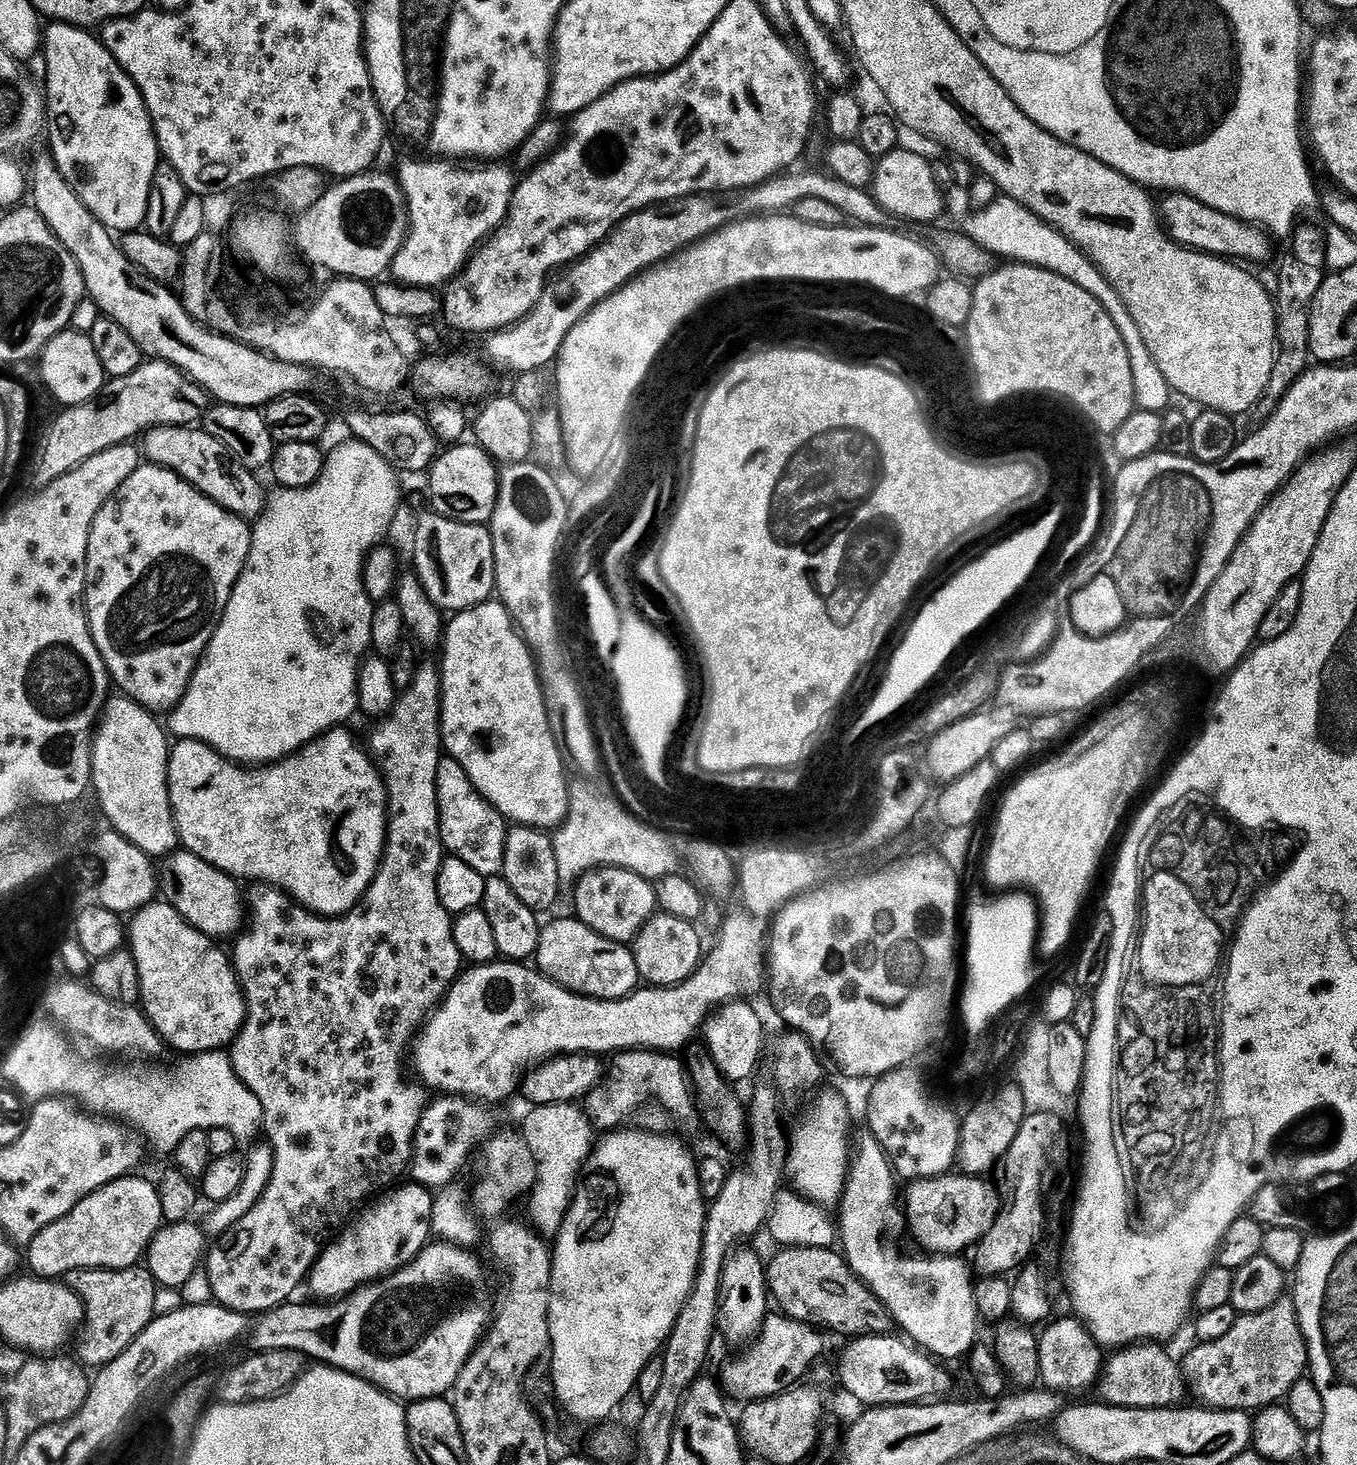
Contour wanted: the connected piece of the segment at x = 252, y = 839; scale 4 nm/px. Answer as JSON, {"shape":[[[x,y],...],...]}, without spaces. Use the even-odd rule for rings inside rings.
{"shape":[[[344,726],[331,728],[317,740],[311,740],[299,752],[294,752],[291,756],[267,766],[241,766],[200,740],[177,739],[171,745],[168,758],[168,793],[172,803],[172,817],[176,819],[179,843],[187,851],[198,854],[198,858],[210,862],[216,868],[221,868],[233,878],[241,878],[240,876],[274,878],[278,880],[277,883],[286,884],[284,886],[302,899],[311,911],[329,918],[344,916],[351,908],[356,907],[374,882],[376,872],[380,869],[380,860],[384,857],[384,846],[388,842],[388,787],[384,785],[384,777],[380,775],[376,761],[365,751],[361,741],[359,744],[346,729]]]}

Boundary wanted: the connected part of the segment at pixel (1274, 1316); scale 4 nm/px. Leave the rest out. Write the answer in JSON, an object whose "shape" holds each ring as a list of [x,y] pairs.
{"shape":[[[1282,1298],[1258,1314],[1241,1315],[1232,1329],[1218,1338],[1218,1342],[1197,1343],[1195,1347],[1188,1356],[1188,1368],[1204,1394],[1203,1403],[1212,1410],[1263,1410],[1279,1405],[1309,1371],[1308,1346],[1304,1342],[1300,1319],[1296,1317],[1296,1302],[1292,1298]]]}

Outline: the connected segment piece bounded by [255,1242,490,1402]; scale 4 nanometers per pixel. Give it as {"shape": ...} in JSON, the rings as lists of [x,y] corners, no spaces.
{"shape":[[[432,1242],[391,1276],[360,1288],[350,1296],[335,1302],[281,1304],[263,1313],[264,1336],[257,1338],[255,1347],[261,1352],[286,1350],[298,1352],[305,1358],[313,1356],[316,1359],[313,1361],[360,1376],[401,1402],[443,1397],[455,1389],[462,1366],[472,1357],[490,1323],[490,1300],[488,1304],[484,1276],[479,1262],[467,1250],[456,1242]]]}

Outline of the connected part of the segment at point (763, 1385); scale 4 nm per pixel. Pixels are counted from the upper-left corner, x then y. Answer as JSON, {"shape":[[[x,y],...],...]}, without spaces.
{"shape":[[[770,1314],[764,1320],[764,1329],[761,1332],[758,1341],[753,1345],[754,1352],[750,1356],[749,1362],[738,1362],[732,1360],[724,1368],[724,1384],[722,1388],[729,1397],[737,1396],[738,1399],[744,1401],[762,1400],[766,1396],[776,1396],[780,1392],[785,1391],[800,1380],[804,1376],[804,1371],[819,1358],[824,1352],[824,1336],[823,1331],[817,1330],[811,1324],[803,1324],[797,1320],[791,1320],[783,1314]]]}

